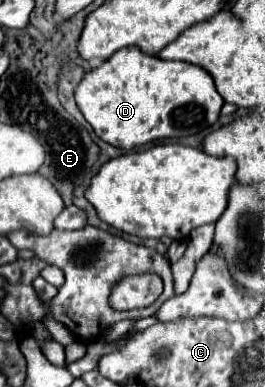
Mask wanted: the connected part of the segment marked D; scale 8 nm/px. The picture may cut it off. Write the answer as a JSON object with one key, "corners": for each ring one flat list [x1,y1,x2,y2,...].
{"corners":[[120,49,108,61,88,71,74,95,84,119,94,127,96,135,102,141,114,147,134,149,156,139,186,137,216,123,224,99,220,97,220,93,216,93,214,87,216,85,212,81,212,75,198,65,186,61,162,61,158,57,148,57,146,53,140,53,140,49]]}

